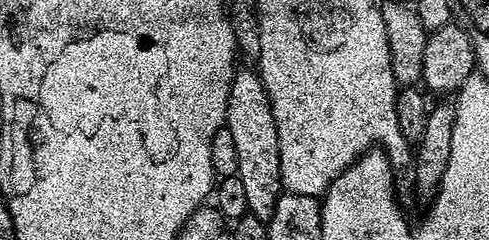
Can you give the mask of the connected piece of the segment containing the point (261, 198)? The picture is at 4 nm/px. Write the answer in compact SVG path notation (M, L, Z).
M238 68L233 75L224 128L229 129L238 156L236 176L243 183L243 195L247 195L247 210L252 216L268 219L279 203L281 184L281 160L279 159L279 131L275 127L275 115L271 111L271 99L261 82L260 72Z

